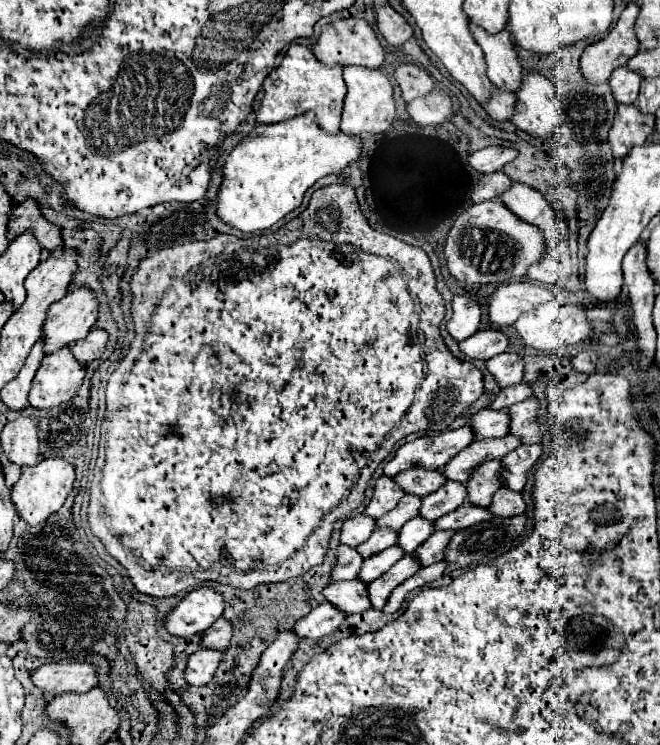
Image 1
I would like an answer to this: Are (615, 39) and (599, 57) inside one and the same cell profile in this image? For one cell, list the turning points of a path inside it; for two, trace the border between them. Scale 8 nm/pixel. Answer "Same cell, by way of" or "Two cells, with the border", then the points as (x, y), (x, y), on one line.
Same cell, by way of (599, 56)

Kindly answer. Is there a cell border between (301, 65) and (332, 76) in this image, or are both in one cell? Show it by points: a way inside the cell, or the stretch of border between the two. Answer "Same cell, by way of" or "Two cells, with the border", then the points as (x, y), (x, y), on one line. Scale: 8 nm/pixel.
Same cell, by way of (316, 71)

